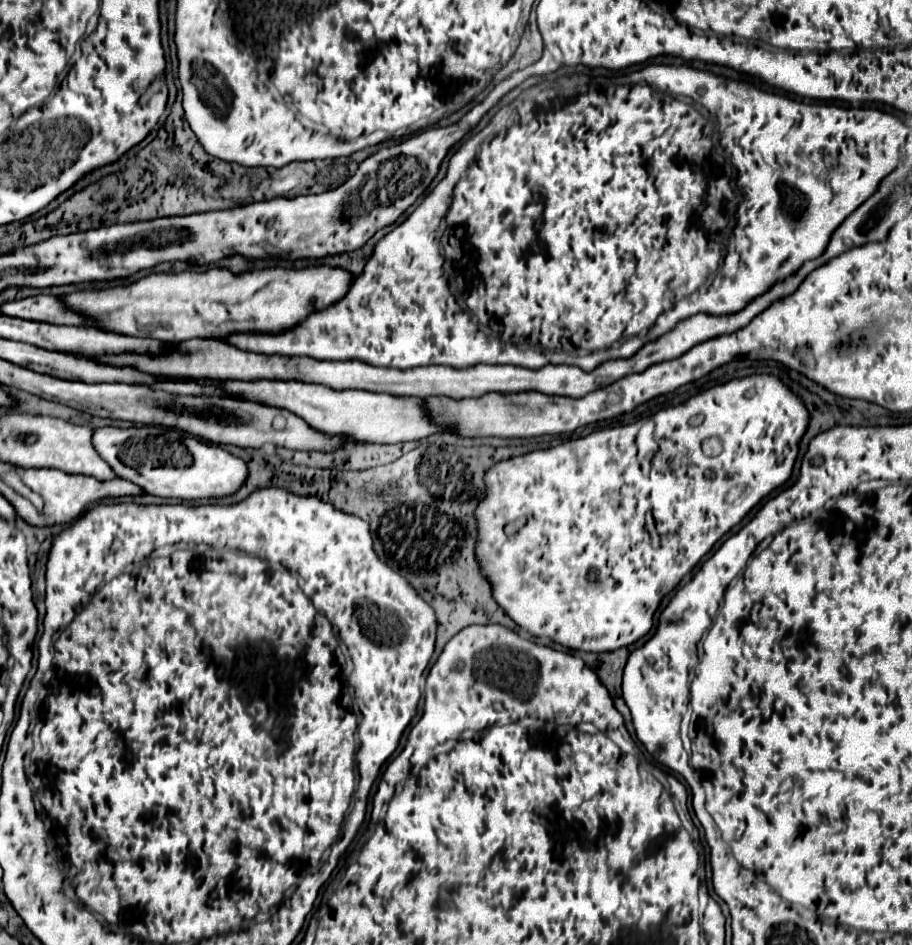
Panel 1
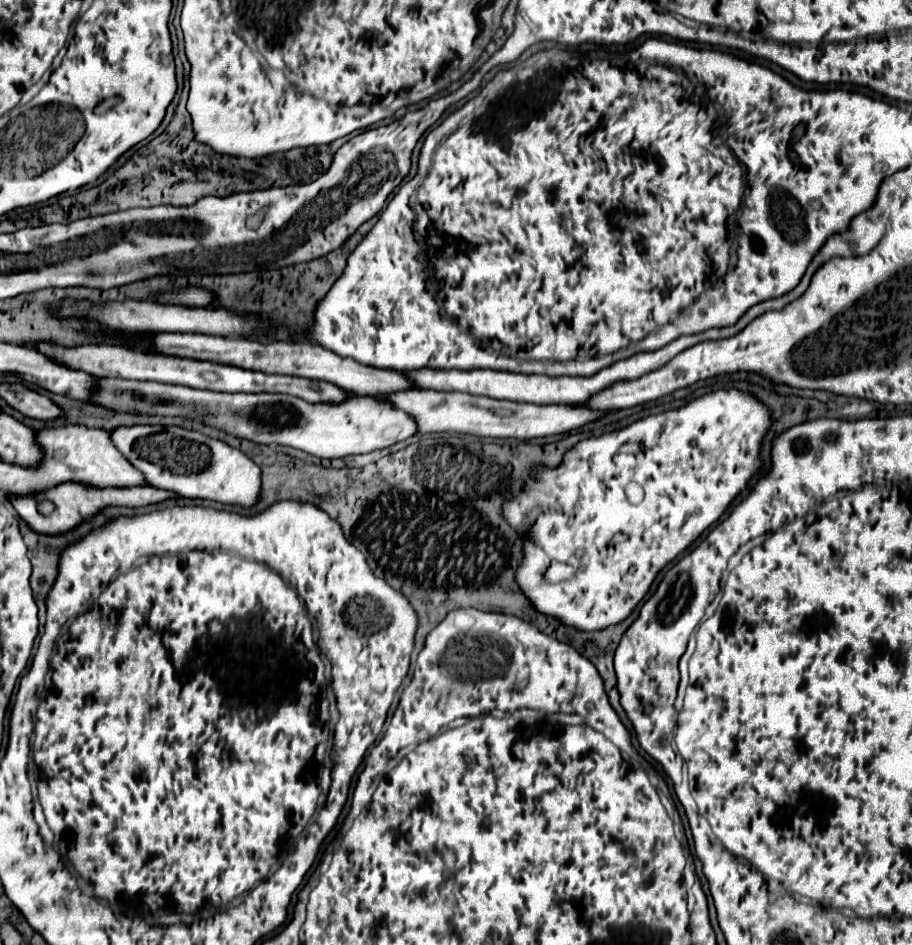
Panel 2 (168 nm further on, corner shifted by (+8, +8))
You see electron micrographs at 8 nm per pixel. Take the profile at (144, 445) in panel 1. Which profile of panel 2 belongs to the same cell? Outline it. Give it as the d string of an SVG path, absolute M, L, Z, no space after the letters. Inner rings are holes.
M122 426L112 432L116 448L144 472L154 488L172 490L184 498L212 500L252 508L262 492L262 470L246 454L202 432L178 426Z

